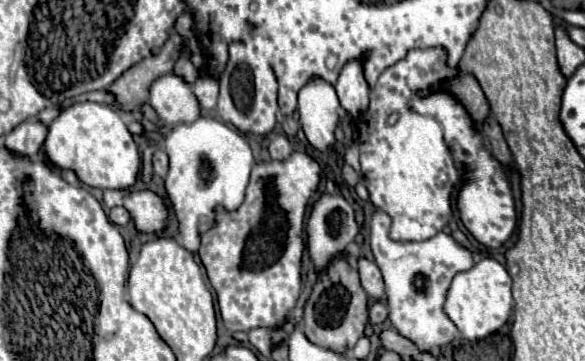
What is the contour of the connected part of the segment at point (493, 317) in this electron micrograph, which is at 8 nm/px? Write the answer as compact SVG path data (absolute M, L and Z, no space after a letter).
M485 257L477 265L473 265L469 271L457 273L449 287L443 309L447 317L457 325L461 337L467 341L479 341L499 331L507 323L513 309L511 277L507 269L499 261Z

